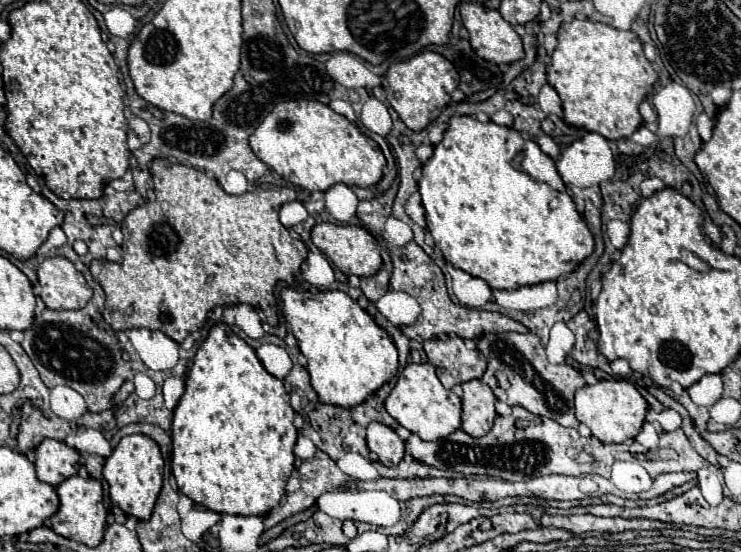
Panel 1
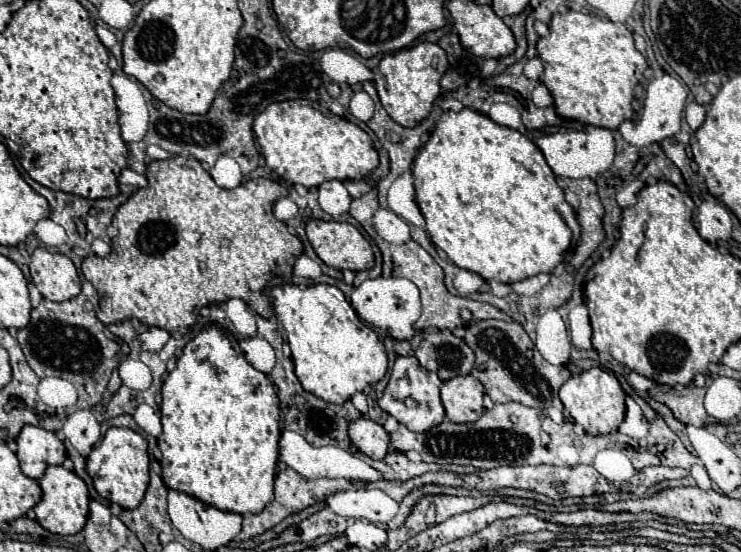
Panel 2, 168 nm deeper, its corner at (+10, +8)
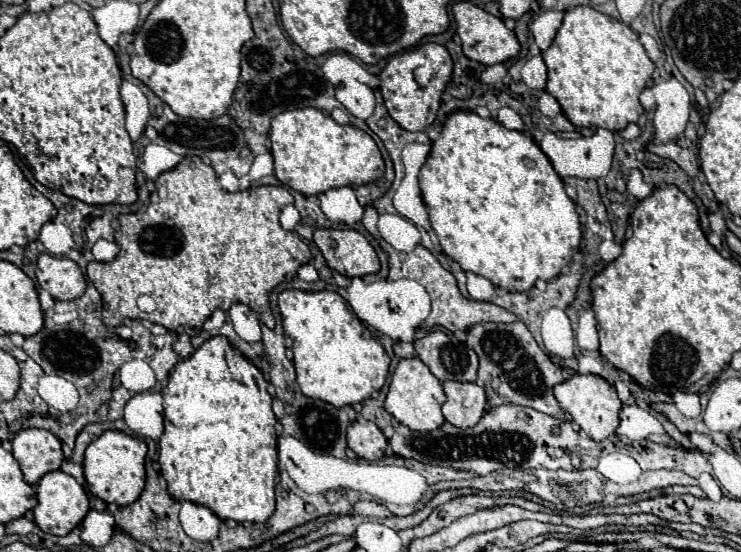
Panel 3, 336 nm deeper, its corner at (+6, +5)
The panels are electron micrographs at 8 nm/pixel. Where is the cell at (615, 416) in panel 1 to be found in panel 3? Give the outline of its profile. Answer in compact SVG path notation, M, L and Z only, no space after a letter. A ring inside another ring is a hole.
M572 375L568 381L564 383L558 383L554 387L554 397L556 401L560 403L562 411L572 417L572 421L594 441L604 441L606 437L614 435L616 433L616 427L620 423L618 419L618 411L622 407L618 395L616 395L616 389L602 377L598 375Z

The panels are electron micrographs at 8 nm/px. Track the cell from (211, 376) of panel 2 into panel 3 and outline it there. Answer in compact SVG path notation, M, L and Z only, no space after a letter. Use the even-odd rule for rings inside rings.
M212 337L208 339L202 347L198 347L188 359L178 361L178 365L172 369L170 379L166 387L162 389L164 395L164 435L160 437L158 443L158 461L160 461L160 473L168 483L168 493L176 501L190 501L204 505L212 509L220 519L228 521L238 521L238 523L264 523L272 513L274 513L274 485L276 485L276 475L278 475L278 455L276 455L276 415L272 413L272 397L266 391L268 381L264 379L262 371L248 361L242 353L238 353L226 337Z

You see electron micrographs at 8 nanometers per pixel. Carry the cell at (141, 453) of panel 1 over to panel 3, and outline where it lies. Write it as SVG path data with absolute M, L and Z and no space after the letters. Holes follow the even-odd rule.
M104 431L98 439L94 439L84 453L84 477L90 487L90 493L100 497L106 503L128 505L134 503L140 493L144 491L146 471L144 471L144 457L146 457L146 443L138 437L130 437L122 431Z

